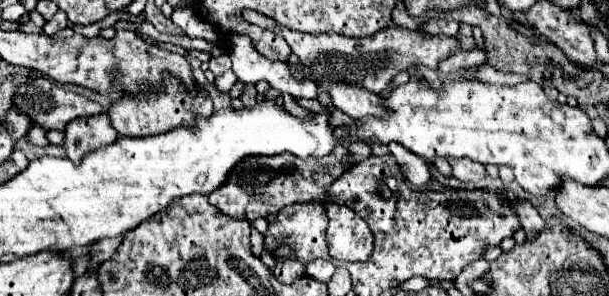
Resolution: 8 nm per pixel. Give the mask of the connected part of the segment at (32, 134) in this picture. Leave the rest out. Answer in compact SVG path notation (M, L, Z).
M39 125L31 127L31 131L27 133L27 139L29 139L31 145L37 145L37 147L47 147L49 145L49 141L45 137L45 129L39 127Z

